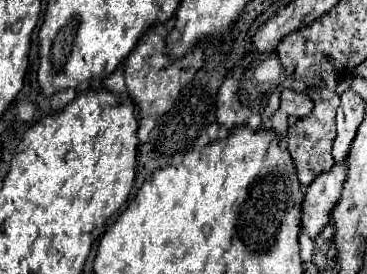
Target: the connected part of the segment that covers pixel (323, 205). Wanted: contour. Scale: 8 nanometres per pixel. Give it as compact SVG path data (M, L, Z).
M345 163L333 165L331 171L321 173L307 187L303 209L301 209L301 229L311 239L315 239L329 223L329 213L341 197L343 181L345 181Z

